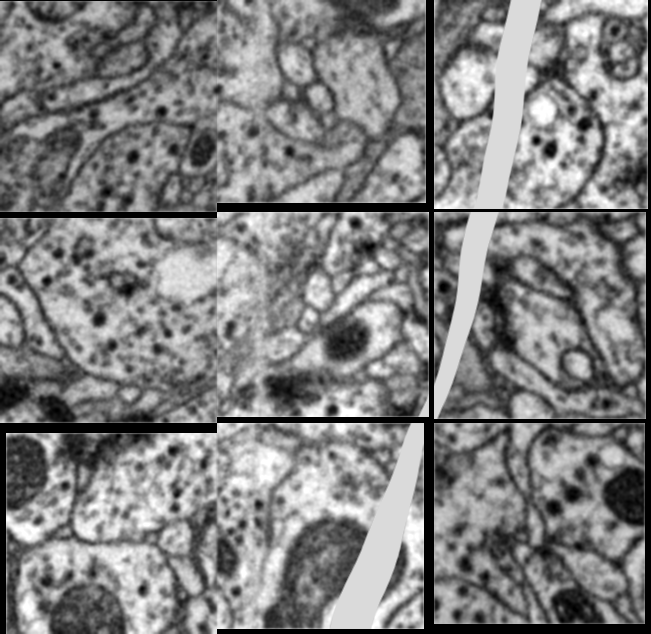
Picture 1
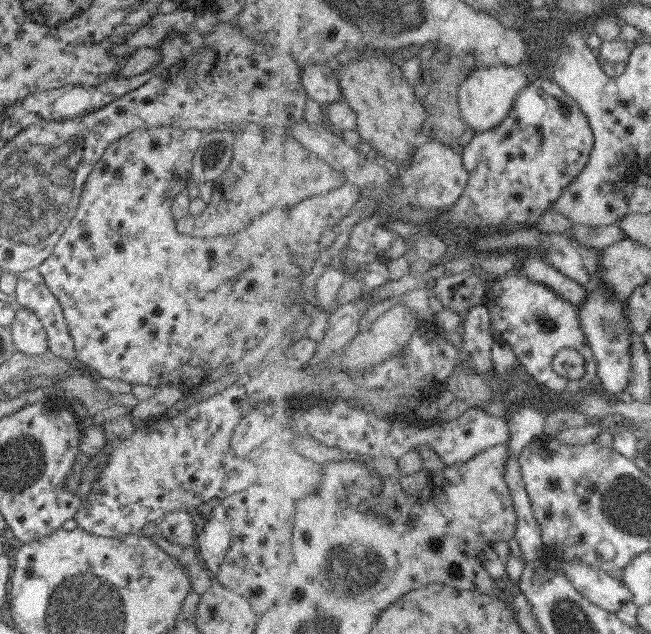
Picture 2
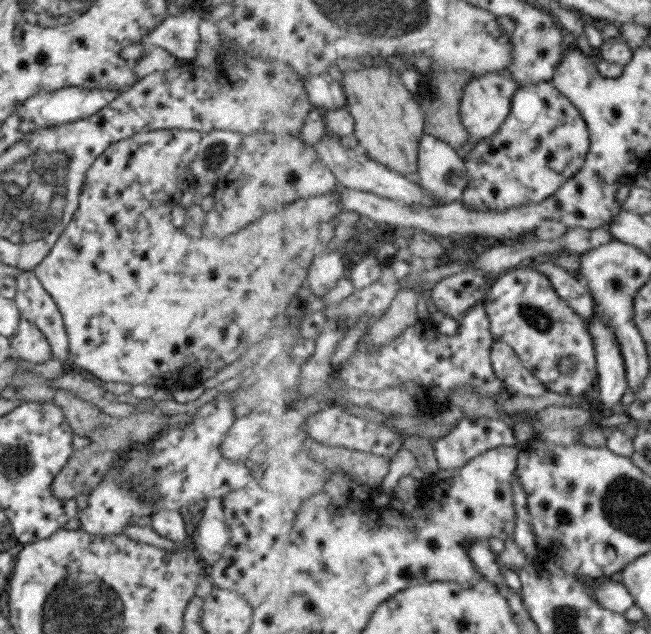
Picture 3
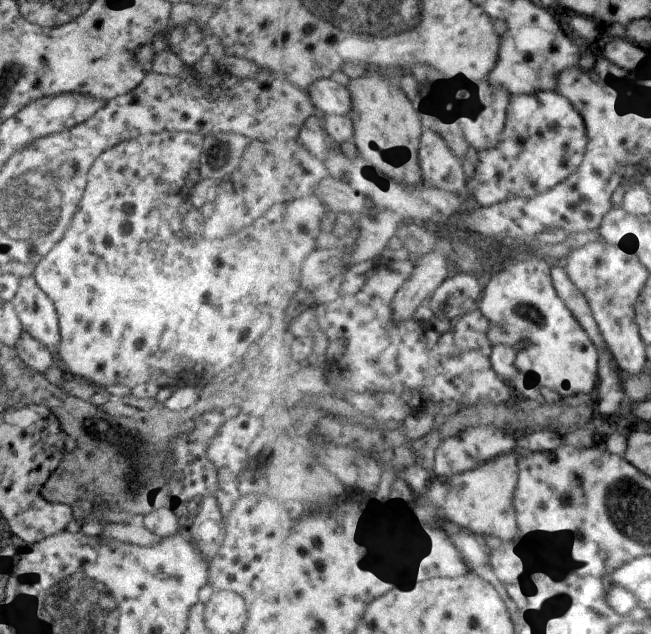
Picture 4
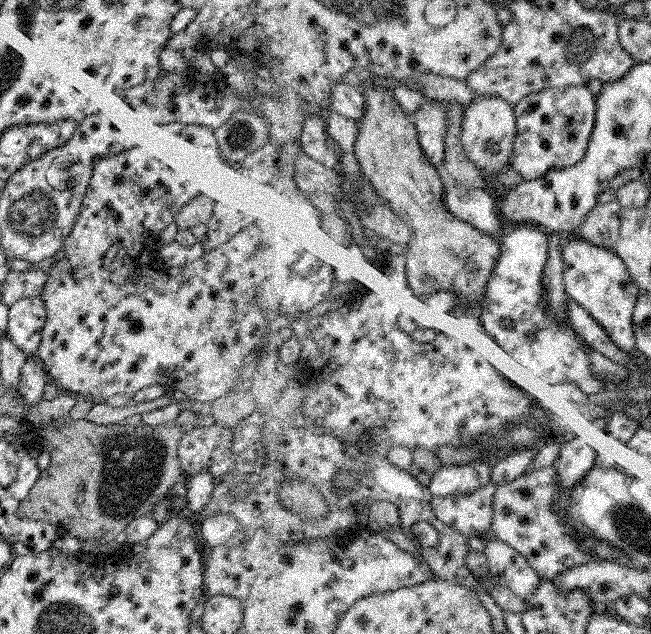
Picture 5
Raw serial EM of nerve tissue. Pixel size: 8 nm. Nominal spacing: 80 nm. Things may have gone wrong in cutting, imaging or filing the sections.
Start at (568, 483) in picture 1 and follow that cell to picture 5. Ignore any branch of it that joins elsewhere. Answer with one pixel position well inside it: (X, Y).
(646, 517)

